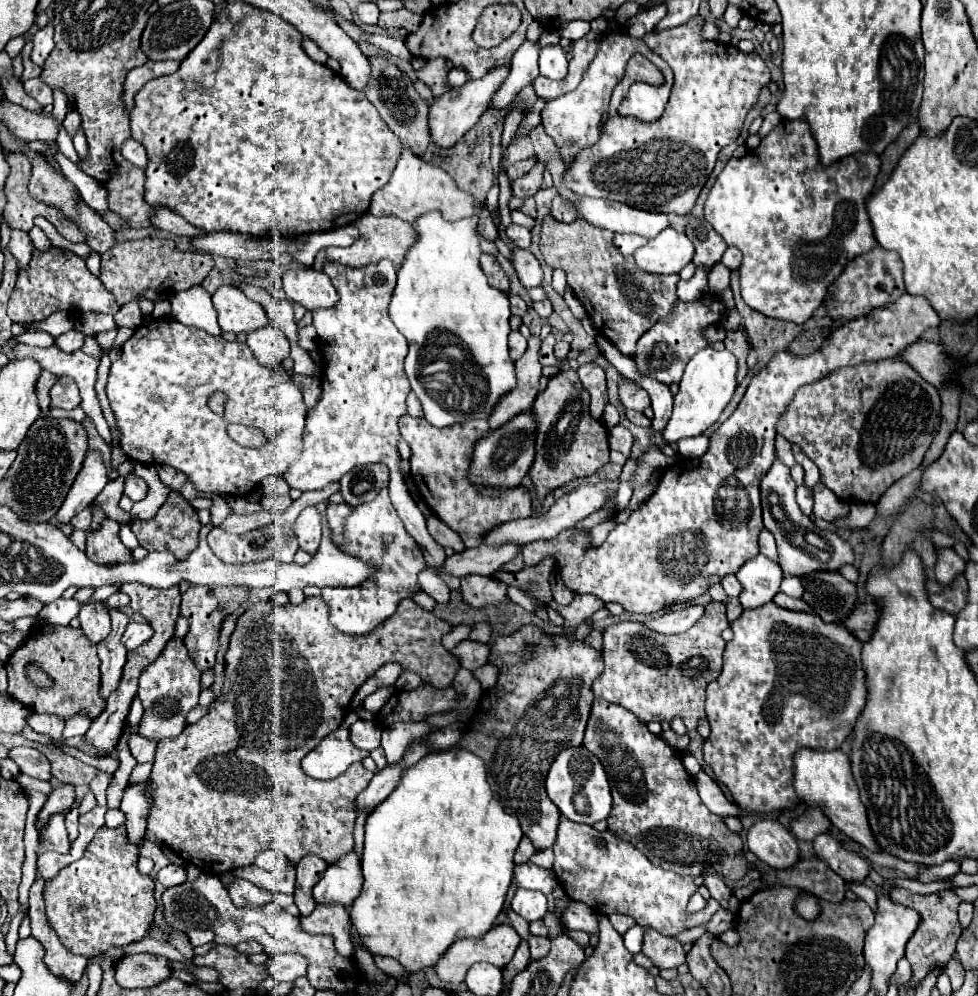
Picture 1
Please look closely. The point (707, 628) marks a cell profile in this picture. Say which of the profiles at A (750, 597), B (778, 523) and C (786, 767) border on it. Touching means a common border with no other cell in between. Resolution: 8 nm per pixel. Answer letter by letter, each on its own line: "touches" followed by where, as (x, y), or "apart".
A: apart
B: apart
C: touches (712, 681)

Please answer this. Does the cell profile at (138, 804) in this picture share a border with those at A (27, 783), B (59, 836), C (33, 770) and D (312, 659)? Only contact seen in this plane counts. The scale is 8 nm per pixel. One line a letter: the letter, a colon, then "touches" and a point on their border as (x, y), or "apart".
A: apart
B: apart
C: apart
D: touches (149, 804)

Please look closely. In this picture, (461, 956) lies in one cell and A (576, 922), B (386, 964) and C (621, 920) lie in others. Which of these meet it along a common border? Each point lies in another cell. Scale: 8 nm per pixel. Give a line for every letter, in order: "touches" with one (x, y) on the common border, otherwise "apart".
A: apart
B: apart
C: apart

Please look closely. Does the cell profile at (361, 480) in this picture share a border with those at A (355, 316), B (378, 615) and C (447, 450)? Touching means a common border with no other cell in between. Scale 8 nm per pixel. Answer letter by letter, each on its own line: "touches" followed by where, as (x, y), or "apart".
A: touches (370, 463)
B: touches (372, 500)
C: apart

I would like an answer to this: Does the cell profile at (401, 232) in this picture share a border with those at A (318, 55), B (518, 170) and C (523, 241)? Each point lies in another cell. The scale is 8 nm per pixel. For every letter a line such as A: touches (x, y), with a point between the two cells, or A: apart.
A: apart
B: apart
C: apart

